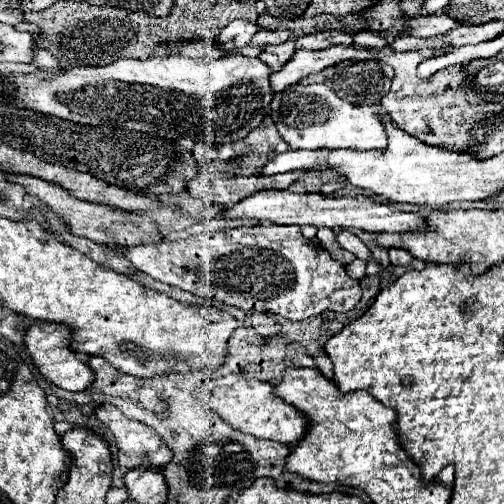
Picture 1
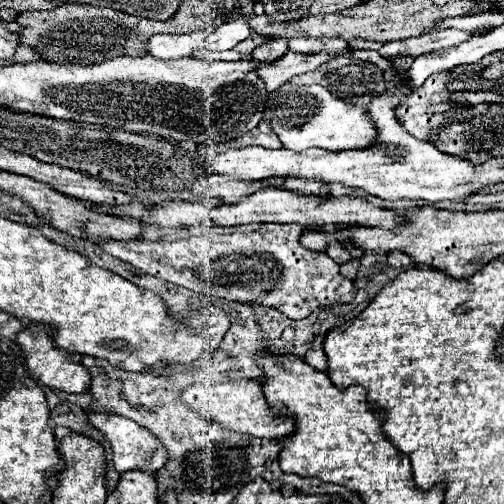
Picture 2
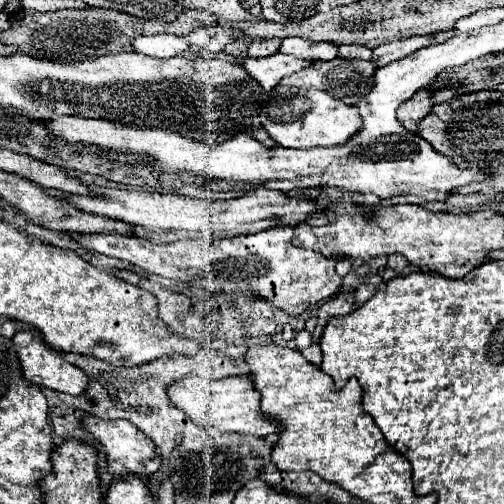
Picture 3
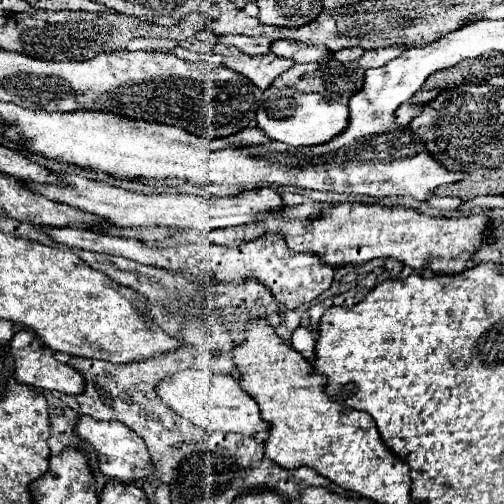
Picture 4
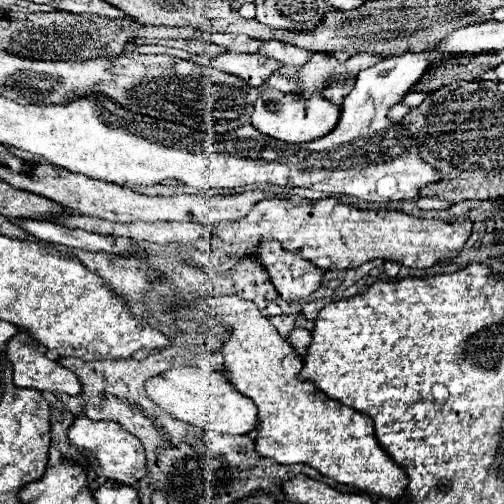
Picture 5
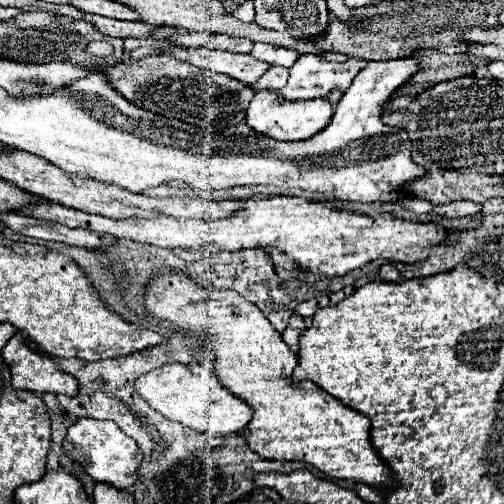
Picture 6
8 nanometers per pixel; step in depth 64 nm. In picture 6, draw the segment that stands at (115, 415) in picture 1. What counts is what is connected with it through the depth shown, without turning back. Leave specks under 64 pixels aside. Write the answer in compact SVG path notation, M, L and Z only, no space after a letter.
M80 418L68 428L64 438L64 454L82 466L82 470L94 478L96 482L108 482L118 490L126 490L136 482L136 468L142 462L142 452L136 442L126 436L112 420L94 420L94 418Z

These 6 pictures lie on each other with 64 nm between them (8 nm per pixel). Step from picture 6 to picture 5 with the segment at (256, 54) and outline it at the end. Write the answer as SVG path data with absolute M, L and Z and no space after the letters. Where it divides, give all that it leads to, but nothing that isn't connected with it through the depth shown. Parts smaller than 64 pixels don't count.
M276 40L264 42L260 46L258 54L266 56L266 58L274 58L274 60L278 60L284 66L300 66L300 64L304 64L304 60L308 60L308 56L312 56L312 52L308 52L308 50L294 48L294 46L276 42Z

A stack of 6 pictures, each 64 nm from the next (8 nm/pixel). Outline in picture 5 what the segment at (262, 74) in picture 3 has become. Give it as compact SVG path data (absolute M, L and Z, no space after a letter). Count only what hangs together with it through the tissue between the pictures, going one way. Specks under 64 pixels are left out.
M224 52L216 56L194 54L192 62L240 76L248 86L260 86L276 68L280 68L276 60L268 60L260 54L234 54L234 52Z

